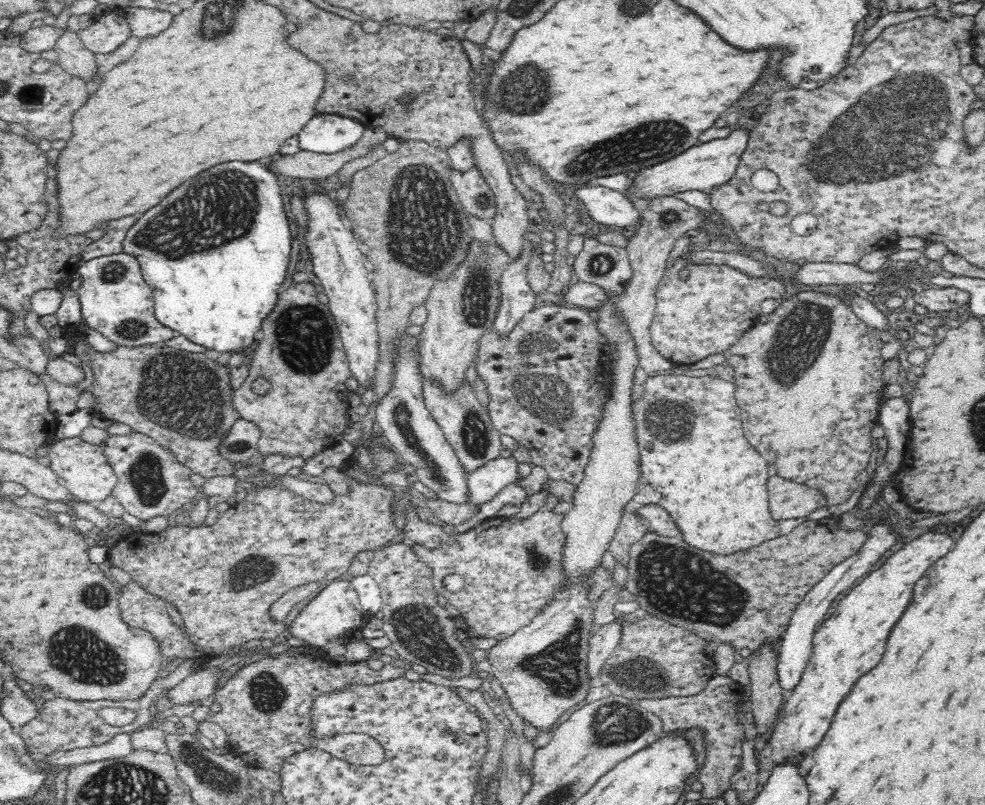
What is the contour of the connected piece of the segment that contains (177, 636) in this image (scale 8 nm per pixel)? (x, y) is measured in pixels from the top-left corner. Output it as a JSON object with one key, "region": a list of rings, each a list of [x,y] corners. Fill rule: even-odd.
{"region":[[[130,581],[122,586],[121,595],[118,597],[122,621],[128,624],[128,626],[141,628],[150,632],[153,638],[158,641],[159,650],[166,660],[176,657],[197,660],[196,649],[189,643],[184,630],[176,626],[168,615],[169,608],[167,608],[166,602],[148,594],[134,581]]]}

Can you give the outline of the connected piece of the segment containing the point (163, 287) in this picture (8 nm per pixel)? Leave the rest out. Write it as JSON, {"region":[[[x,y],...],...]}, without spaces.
{"region":[[[264,160],[254,162],[226,162],[220,166],[214,166],[196,178],[184,182],[178,186],[172,194],[168,194],[158,206],[150,208],[132,228],[129,228],[122,243],[122,252],[136,258],[141,266],[144,281],[152,288],[154,298],[155,317],[158,322],[187,338],[214,356],[221,354],[240,354],[250,348],[256,342],[257,336],[262,328],[263,322],[272,314],[276,308],[281,284],[286,280],[290,254],[292,254],[292,230],[290,220],[286,216],[282,194],[280,194],[280,183],[271,172],[263,166]]]}

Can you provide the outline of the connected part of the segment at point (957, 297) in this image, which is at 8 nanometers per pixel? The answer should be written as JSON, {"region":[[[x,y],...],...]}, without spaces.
{"region":[[[930,287],[927,290],[915,290],[912,304],[920,304],[928,310],[929,314],[943,310],[954,313],[956,310],[964,310],[969,302],[969,294],[962,289],[954,287]]]}

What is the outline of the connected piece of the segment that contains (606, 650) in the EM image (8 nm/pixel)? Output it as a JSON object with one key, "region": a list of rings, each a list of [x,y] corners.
{"region":[[[620,620],[602,625],[591,636],[587,658],[588,678],[593,684],[600,676],[603,666],[618,646],[621,637]]]}

